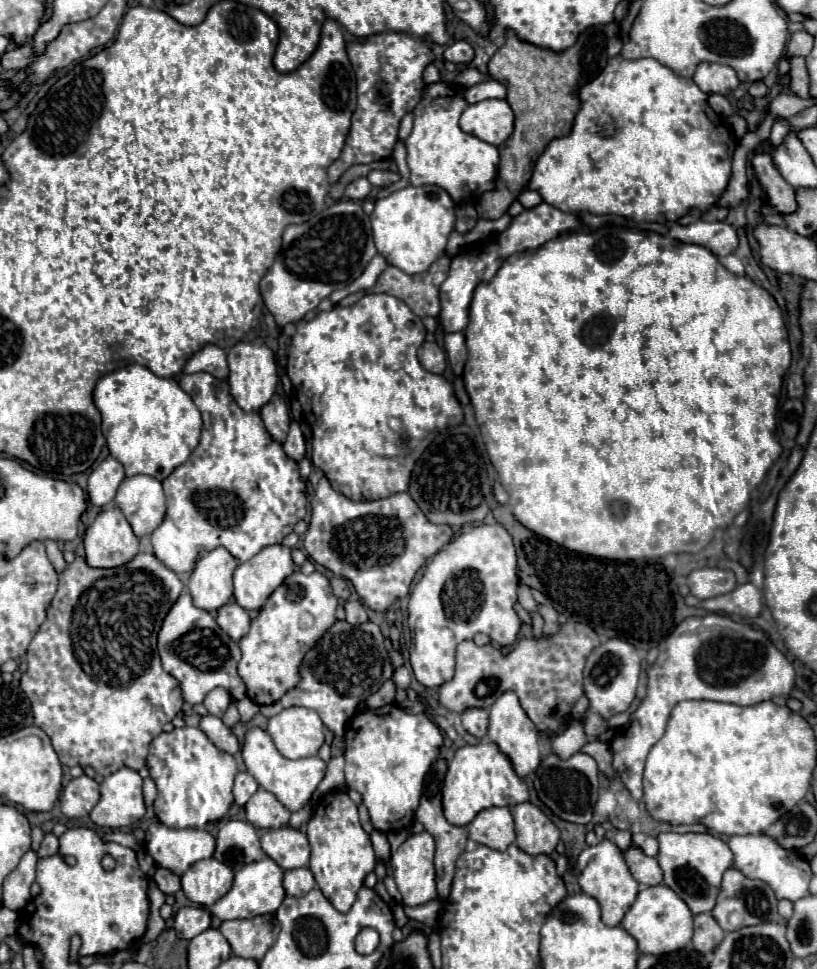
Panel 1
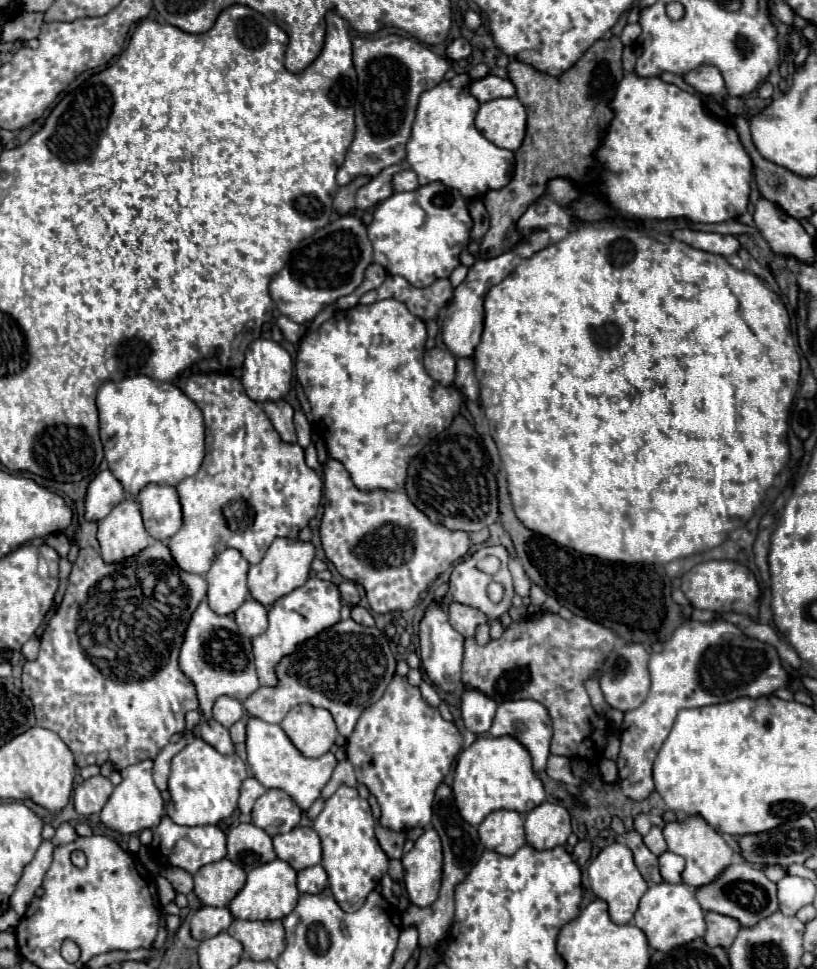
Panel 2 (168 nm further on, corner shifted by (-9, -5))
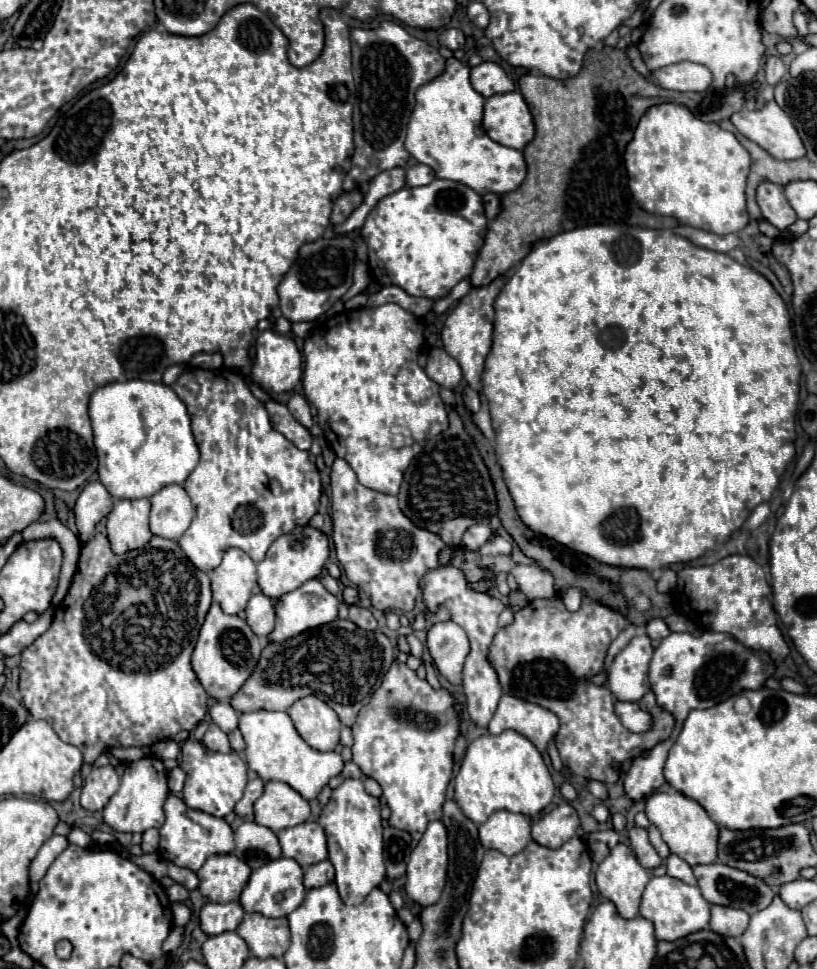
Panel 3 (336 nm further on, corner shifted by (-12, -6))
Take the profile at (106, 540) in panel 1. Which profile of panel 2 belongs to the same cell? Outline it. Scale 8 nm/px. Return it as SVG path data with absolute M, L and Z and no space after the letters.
M125 499L117 507L113 507L113 511L105 519L99 521L97 541L99 541L101 557L105 559L105 563L121 563L121 559L129 559L137 555L137 551L143 551L145 547L149 547L151 537L147 535L143 527L139 505L133 499Z

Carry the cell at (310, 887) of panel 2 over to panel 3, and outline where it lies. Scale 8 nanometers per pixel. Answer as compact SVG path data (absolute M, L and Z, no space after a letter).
M322 860L318 864L312 864L304 872L304 886L308 890L310 888L320 888L320 886L332 882L332 880L334 880L334 868L332 868L330 860Z

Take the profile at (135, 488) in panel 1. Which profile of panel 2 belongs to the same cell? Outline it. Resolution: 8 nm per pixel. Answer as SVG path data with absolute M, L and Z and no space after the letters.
M151 483L135 495L135 501L141 507L145 531L157 539L167 541L181 527L181 505L175 487Z

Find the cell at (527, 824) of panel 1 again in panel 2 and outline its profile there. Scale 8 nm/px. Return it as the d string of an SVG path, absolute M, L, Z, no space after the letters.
M541 803L525 817L527 845L535 849L553 849L567 843L571 835L571 821L565 807Z

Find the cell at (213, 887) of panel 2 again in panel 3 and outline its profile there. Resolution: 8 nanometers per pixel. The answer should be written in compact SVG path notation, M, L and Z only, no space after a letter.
M214 854L196 872L200 878L200 892L214 902L232 902L240 898L244 890L250 868L234 854Z

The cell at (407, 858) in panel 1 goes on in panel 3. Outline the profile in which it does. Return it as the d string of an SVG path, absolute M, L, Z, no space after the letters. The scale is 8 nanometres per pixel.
M440 820L430 822L418 846L412 850L408 872L406 872L406 894L420 906L430 906L440 898L440 892L446 885L446 868L448 868L448 834Z

